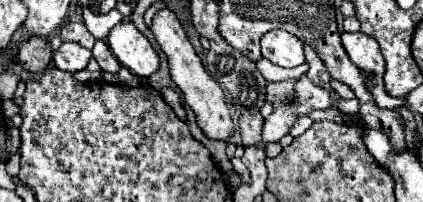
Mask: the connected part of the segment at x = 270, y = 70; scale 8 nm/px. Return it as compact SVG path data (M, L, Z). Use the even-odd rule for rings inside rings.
M260 59L256 65L258 65L258 71L262 73L262 77L266 81L272 81L272 83L298 81L309 69L306 62L294 68L284 68L278 67L278 65L272 65L268 59Z

